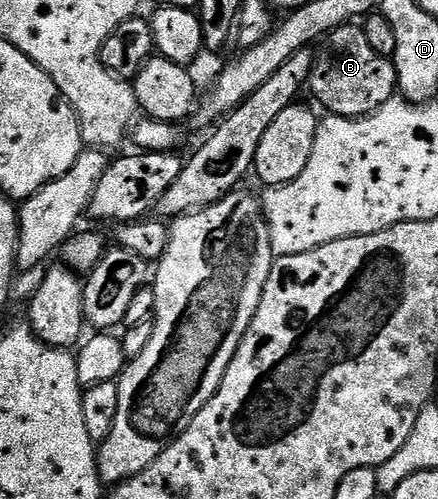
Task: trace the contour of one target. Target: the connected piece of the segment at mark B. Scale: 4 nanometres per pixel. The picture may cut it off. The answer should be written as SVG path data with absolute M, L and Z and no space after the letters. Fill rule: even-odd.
M361 26L336 28L330 32L326 45L326 52L317 56L310 72L308 87L314 90L315 97L327 107L325 110L329 114L361 119L364 115L374 114L389 99L395 98L398 74L394 64L368 45L368 37Z

